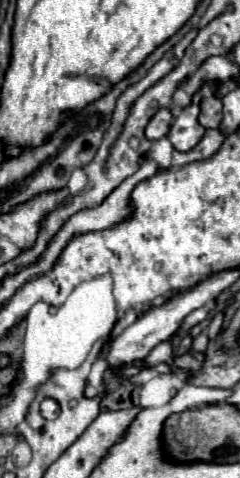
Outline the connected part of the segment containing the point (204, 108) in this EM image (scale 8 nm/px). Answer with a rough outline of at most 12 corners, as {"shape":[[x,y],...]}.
{"shape":[[218,96],[204,98],[198,122],[220,128],[222,102]]}

